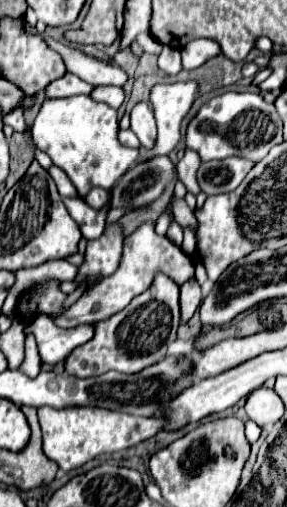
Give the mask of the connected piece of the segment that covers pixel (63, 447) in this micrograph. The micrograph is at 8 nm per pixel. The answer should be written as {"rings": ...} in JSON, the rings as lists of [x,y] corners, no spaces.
{"rings":[[[43,407],[39,409],[39,423],[43,429],[43,451],[63,471],[83,467],[87,461],[103,453],[125,451],[145,439],[151,439],[153,435],[157,435],[161,429],[167,427],[167,421],[159,421],[157,417],[143,419],[143,417],[131,417],[129,413],[115,413],[107,409],[87,409],[87,407],[61,409],[61,411]]]}

